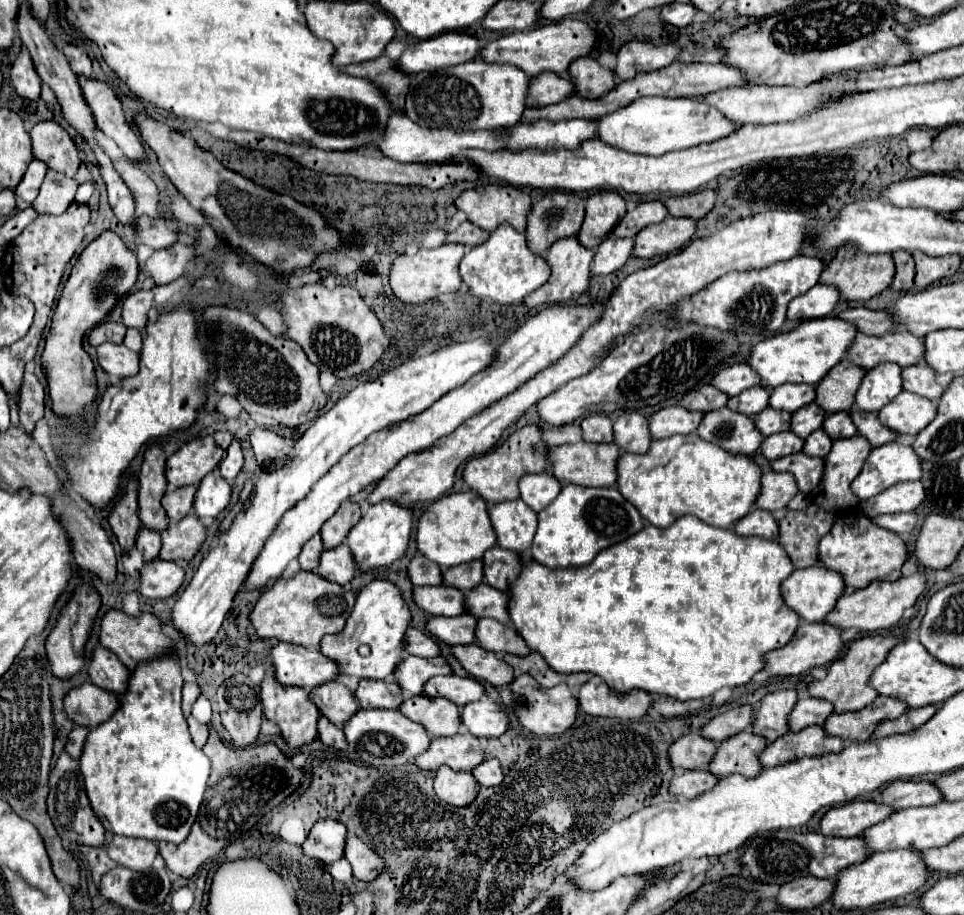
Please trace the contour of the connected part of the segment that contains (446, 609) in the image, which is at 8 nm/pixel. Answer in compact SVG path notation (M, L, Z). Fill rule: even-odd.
M421 586L413 588L415 604L431 616L459 616L463 608L463 592L451 586Z

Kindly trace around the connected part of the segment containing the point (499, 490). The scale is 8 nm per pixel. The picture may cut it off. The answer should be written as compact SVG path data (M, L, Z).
M525 426L525 428L517 430L513 436L509 436L501 446L497 446L497 450L471 458L465 464L463 480L471 490L479 492L479 496L487 504L497 504L497 502L519 498L519 488L517 488L519 478L523 474L537 474L537 472L545 470L547 466L549 466L547 446L541 442L539 426Z

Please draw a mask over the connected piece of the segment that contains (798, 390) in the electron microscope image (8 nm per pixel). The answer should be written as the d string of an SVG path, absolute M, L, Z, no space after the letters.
M783 384L775 390L771 390L769 406L783 412L795 412L797 408L811 404L815 398L813 386L807 384Z

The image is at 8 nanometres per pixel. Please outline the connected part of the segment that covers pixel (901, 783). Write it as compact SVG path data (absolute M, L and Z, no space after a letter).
M897 780L881 792L877 802L891 806L893 810L901 810L901 808L911 808L911 806L933 806L939 800L941 796L931 782Z

